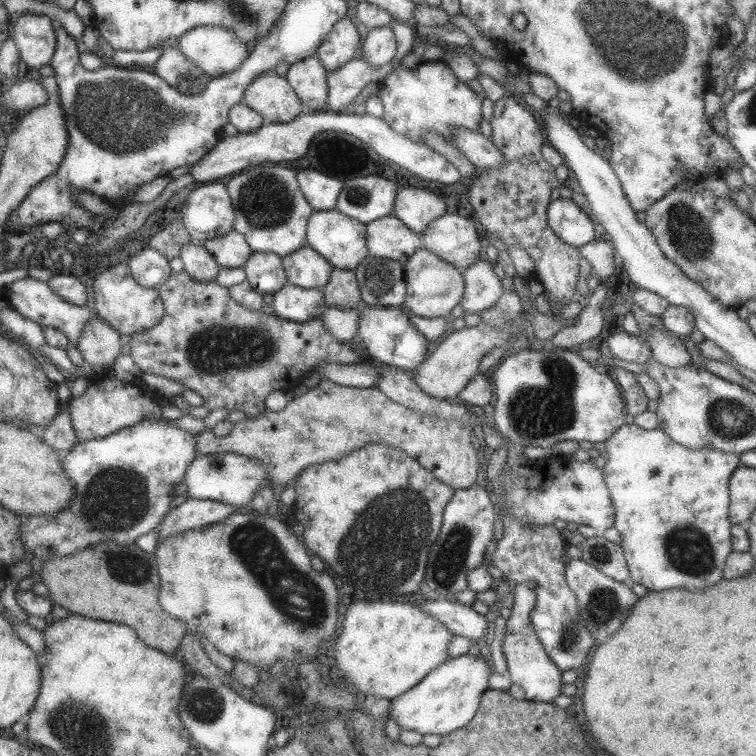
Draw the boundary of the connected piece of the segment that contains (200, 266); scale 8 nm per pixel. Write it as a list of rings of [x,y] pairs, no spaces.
[[[190,241],[184,244],[178,257],[181,259],[185,274],[195,282],[215,280],[220,269],[212,254],[209,254],[201,243]]]

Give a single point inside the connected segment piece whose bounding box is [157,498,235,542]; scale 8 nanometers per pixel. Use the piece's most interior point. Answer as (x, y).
(193, 513)

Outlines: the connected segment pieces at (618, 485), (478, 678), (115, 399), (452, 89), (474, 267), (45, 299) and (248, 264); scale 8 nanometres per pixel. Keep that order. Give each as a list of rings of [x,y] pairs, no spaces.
[[[625,422],[604,442],[604,446],[602,454],[606,457],[606,463],[602,468],[603,478],[615,512],[613,527],[619,531],[621,536],[619,545],[622,547],[629,572],[629,582],[642,584],[644,587],[647,587],[648,591],[677,588],[689,590],[689,592],[703,592],[703,588],[709,588],[715,582],[719,582],[727,556],[731,555],[732,552],[730,540],[732,525],[729,523],[728,516],[728,480],[739,465],[738,454],[703,448],[689,450],[687,447],[673,442],[661,429],[643,430],[635,423],[627,424]]]
[[[467,654],[448,658],[443,664],[428,672],[413,688],[406,690],[402,695],[390,699],[390,718],[399,725],[400,730],[415,730],[419,734],[439,734],[444,736],[451,731],[465,726],[473,718],[479,706],[479,697],[489,688],[487,676],[492,666],[484,655],[471,658]]]
[[[116,377],[105,381],[90,379],[88,387],[81,395],[68,401],[69,422],[77,441],[106,437],[119,429],[146,420],[149,415],[159,416],[158,404],[161,398],[153,392],[141,394],[131,384],[125,384]]]
[[[441,60],[423,61],[409,69],[399,66],[377,84],[377,96],[383,107],[382,119],[385,124],[412,141],[424,144],[422,134],[425,131],[433,131],[454,146],[450,139],[453,129],[463,127],[479,131],[478,124],[482,118],[481,102],[484,96],[467,88],[464,82],[459,82]]]
[[[481,257],[461,273],[464,280],[464,293],[459,305],[463,307],[463,316],[480,314],[496,304],[503,290],[501,281],[491,270],[491,262]]]
[[[24,277],[13,281],[6,287],[6,300],[19,314],[36,322],[39,326],[50,326],[62,332],[68,340],[68,346],[74,347],[85,323],[89,320],[92,312],[86,306],[76,306],[65,302],[61,296],[51,292],[45,281]]]
[[[251,253],[241,266],[244,270],[246,281],[259,294],[273,294],[284,284],[287,284],[281,257],[273,253]]]

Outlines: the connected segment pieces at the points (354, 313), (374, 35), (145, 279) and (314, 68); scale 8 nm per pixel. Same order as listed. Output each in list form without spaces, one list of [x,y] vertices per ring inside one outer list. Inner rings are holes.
[[[363,302],[353,309],[326,308],[321,314],[323,326],[338,340],[345,341],[355,338],[358,334],[359,311]]]
[[[390,26],[369,29],[363,40],[361,54],[362,60],[373,69],[391,62],[396,54],[396,41]]]
[[[153,248],[141,249],[129,260],[129,272],[146,289],[158,288],[170,275],[168,258]]]
[[[314,54],[289,65],[284,78],[307,111],[319,111],[325,109],[328,96],[326,74]]]

